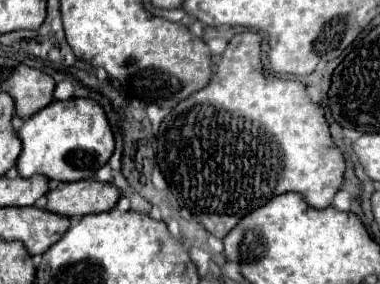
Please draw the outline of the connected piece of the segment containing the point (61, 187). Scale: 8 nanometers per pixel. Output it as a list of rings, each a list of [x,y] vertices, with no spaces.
[[[96,179],[72,181],[72,183],[54,181],[46,197],[48,197],[46,205],[48,211],[74,217],[74,215],[110,211],[112,207],[116,207],[120,199],[120,189],[112,183],[100,183]]]

